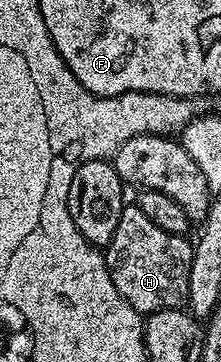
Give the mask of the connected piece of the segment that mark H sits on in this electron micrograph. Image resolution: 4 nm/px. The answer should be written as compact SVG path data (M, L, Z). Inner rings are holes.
M127 205L123 209L119 225L115 225L115 237L111 237L103 254L107 269L111 273L111 281L115 281L115 289L119 289L124 299L140 311L142 316L147 317L153 311L181 307L188 300L193 243L186 236L159 229L159 225L154 225L148 217L143 217L143 213L135 205Z

